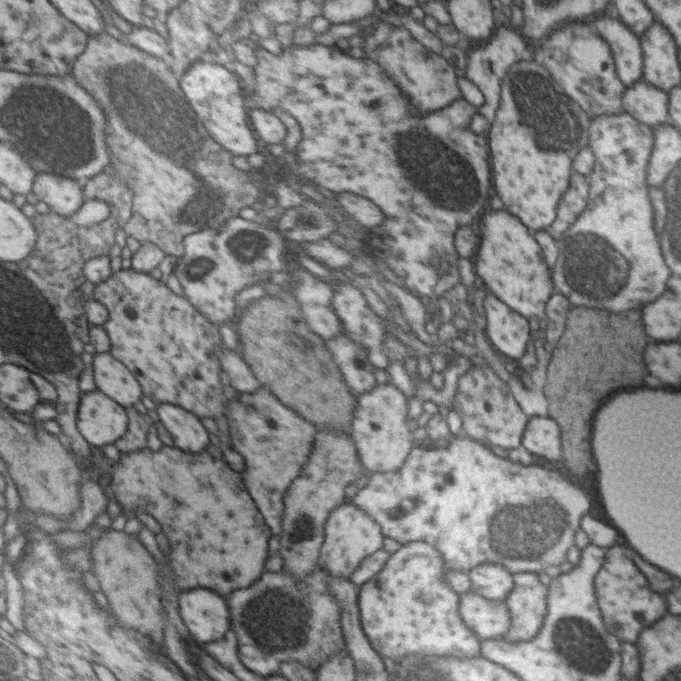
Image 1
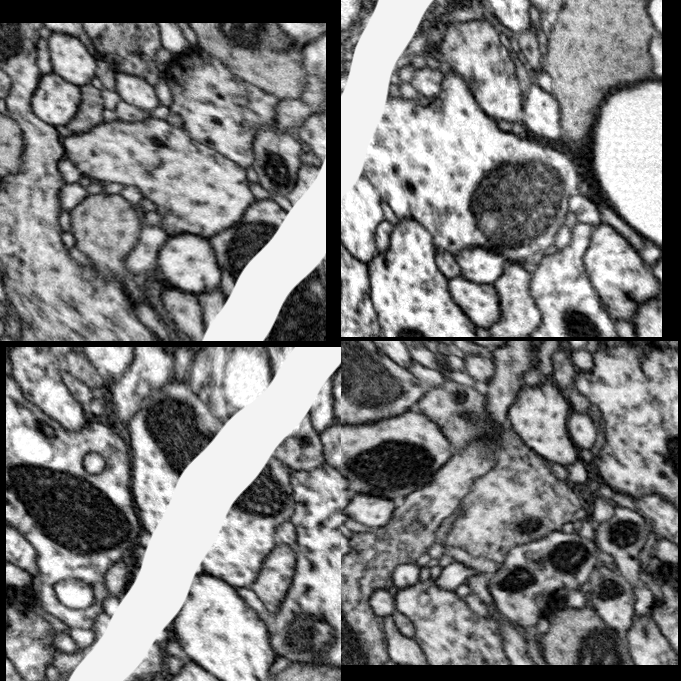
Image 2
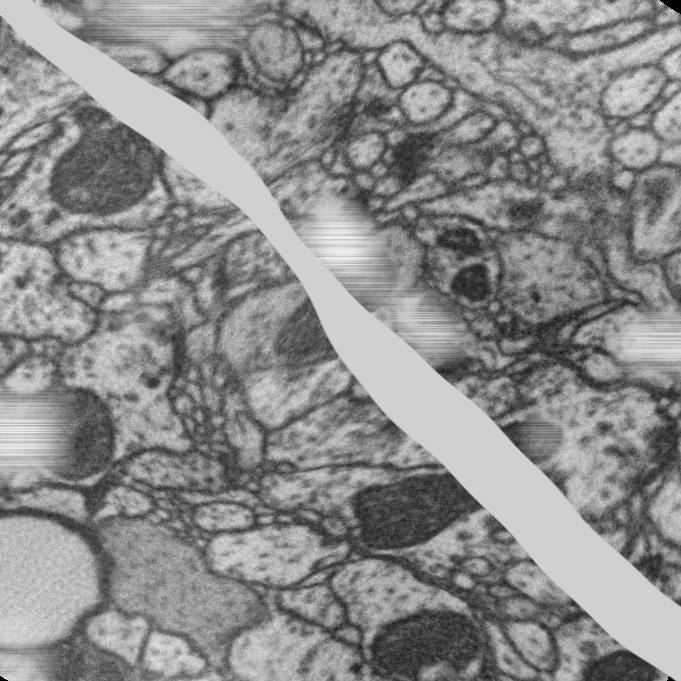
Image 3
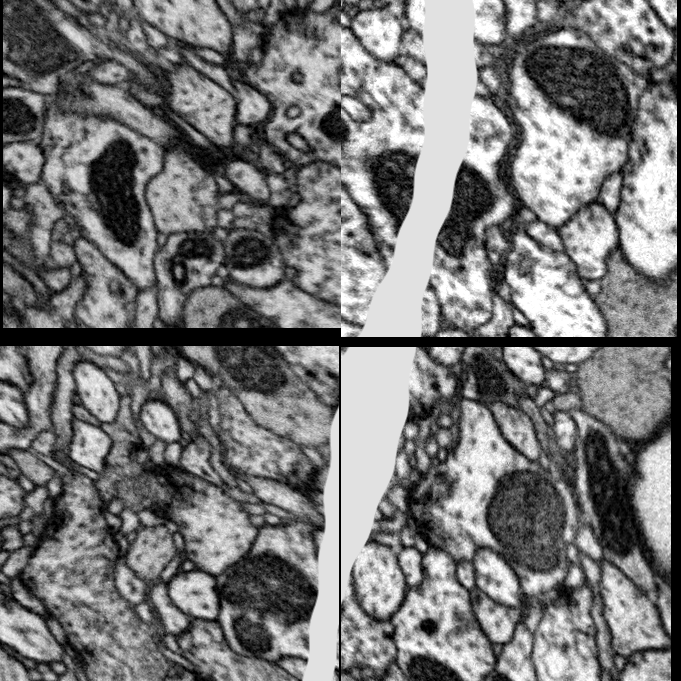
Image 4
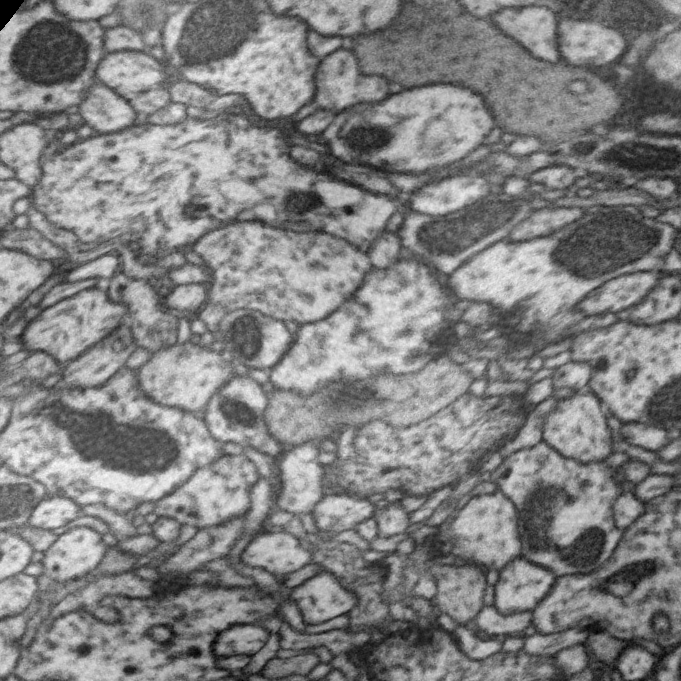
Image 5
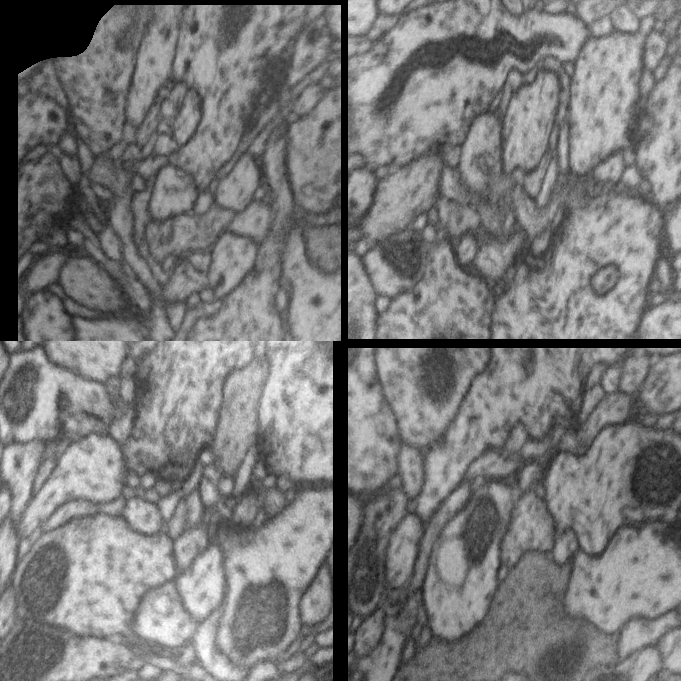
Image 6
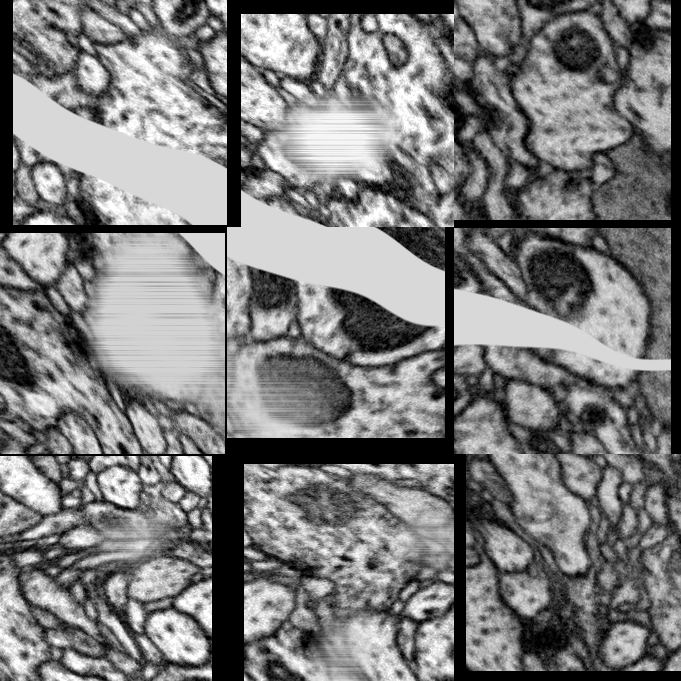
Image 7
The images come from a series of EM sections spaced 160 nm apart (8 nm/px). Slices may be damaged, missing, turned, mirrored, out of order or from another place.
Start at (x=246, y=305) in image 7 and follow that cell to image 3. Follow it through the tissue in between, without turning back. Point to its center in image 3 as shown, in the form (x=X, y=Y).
(x=544, y=280)

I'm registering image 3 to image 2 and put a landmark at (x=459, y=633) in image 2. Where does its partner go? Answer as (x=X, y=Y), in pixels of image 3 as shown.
(x=450, y=164)

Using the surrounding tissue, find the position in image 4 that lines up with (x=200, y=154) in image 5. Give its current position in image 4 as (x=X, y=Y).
(x=400, y=129)

